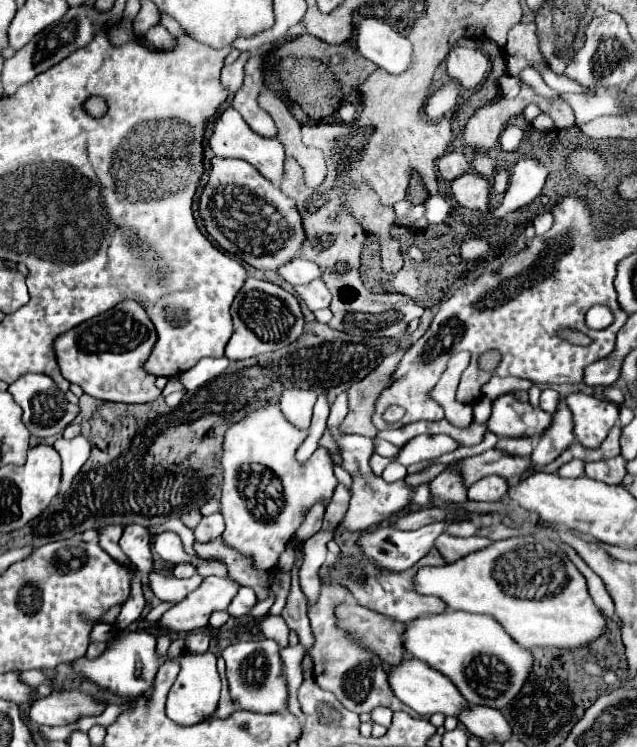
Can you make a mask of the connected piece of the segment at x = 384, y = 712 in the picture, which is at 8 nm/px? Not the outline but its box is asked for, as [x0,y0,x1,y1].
[371,707,391,727]

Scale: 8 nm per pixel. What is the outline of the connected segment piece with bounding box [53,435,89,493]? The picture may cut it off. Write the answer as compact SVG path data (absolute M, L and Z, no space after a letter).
M77 435L73 439L59 437L53 445L57 453L63 459L63 479L61 479L61 493L69 489L73 477L79 473L81 465L89 459L89 441L85 441L83 435Z

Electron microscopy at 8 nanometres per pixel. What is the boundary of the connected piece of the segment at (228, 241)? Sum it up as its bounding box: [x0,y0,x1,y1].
[199,157,305,271]

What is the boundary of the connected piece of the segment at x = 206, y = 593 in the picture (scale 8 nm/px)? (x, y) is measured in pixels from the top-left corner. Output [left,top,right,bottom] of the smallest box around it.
[157,577,239,635]

